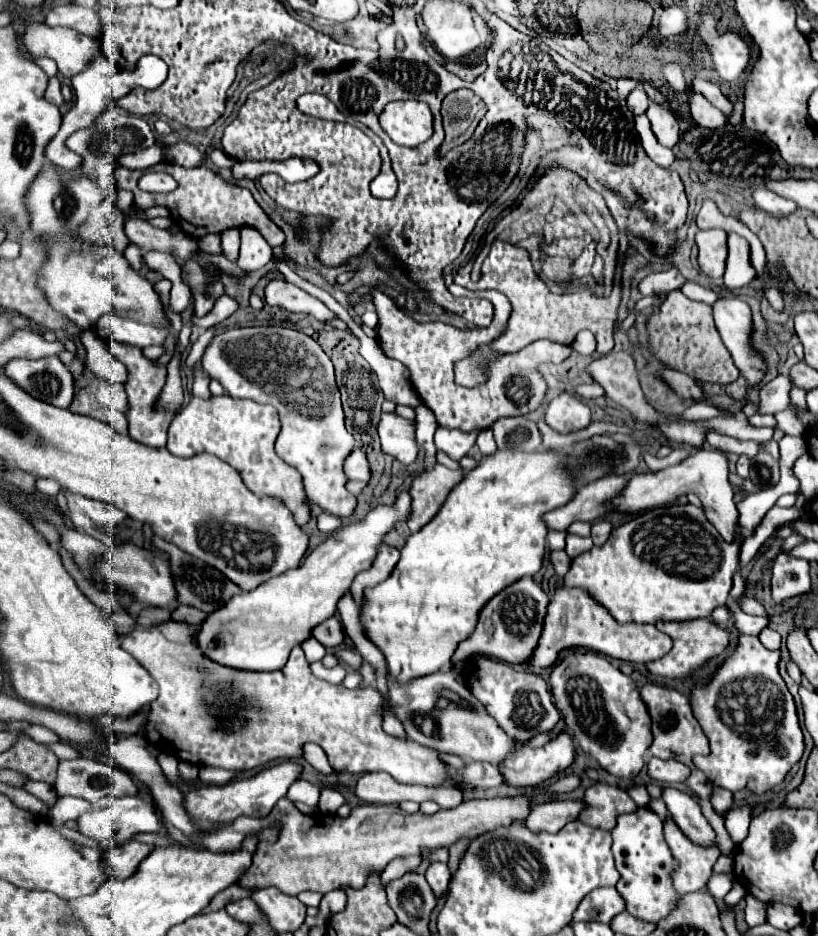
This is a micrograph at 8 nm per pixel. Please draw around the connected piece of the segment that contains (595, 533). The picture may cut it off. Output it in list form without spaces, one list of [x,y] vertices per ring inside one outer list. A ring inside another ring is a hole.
[[[599,520],[599,522],[595,522],[595,524],[593,524],[593,528],[591,528],[593,544],[595,544],[595,546],[603,546],[603,544],[607,542],[607,538],[609,538],[609,532],[611,532],[611,530],[613,530],[611,522],[607,522],[607,520]]]

